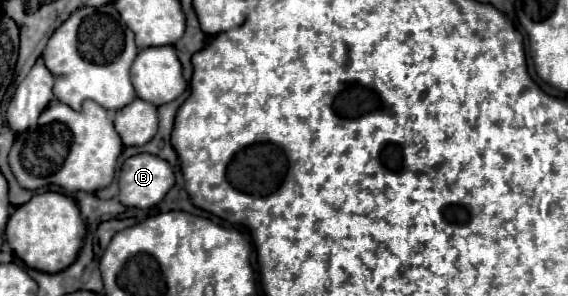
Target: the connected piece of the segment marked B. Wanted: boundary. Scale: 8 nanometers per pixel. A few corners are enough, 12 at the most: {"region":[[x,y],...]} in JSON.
{"region":[[139,153],[121,165],[119,201],[149,209],[165,197],[173,169]]}

